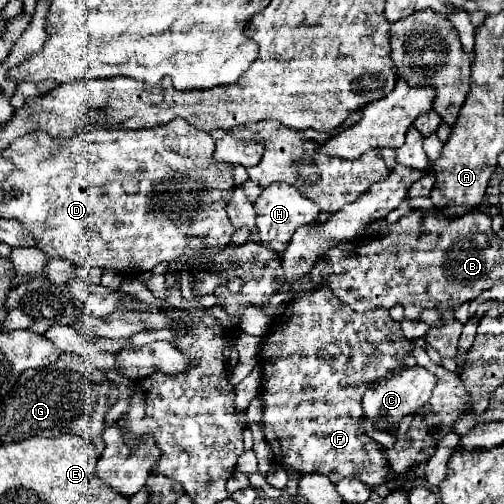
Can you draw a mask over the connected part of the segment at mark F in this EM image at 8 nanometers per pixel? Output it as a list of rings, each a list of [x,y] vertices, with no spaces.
[[[318,260],[313,267],[310,278],[315,289],[288,304],[284,314],[278,316],[274,330],[260,346],[262,430],[274,452],[274,460],[286,470],[294,468],[300,474],[324,474],[332,482],[350,476],[362,480],[366,486],[376,486],[388,478],[388,462],[382,446],[368,438],[356,422],[362,418],[360,398],[366,386],[392,370],[402,370],[398,358],[410,354],[412,344],[402,334],[400,322],[392,320],[388,314],[358,314],[346,306],[323,282],[324,276],[331,273],[326,260]]]

